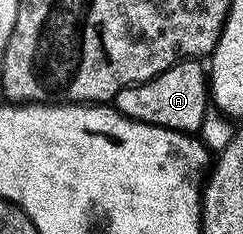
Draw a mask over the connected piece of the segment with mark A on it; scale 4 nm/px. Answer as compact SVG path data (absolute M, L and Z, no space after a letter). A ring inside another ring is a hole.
M199 60L182 62L169 72L154 78L143 86L131 86L115 97L114 109L135 122L144 122L150 126L164 126L167 130L176 130L182 134L198 135L199 129L207 122L209 110L209 74L204 63Z

